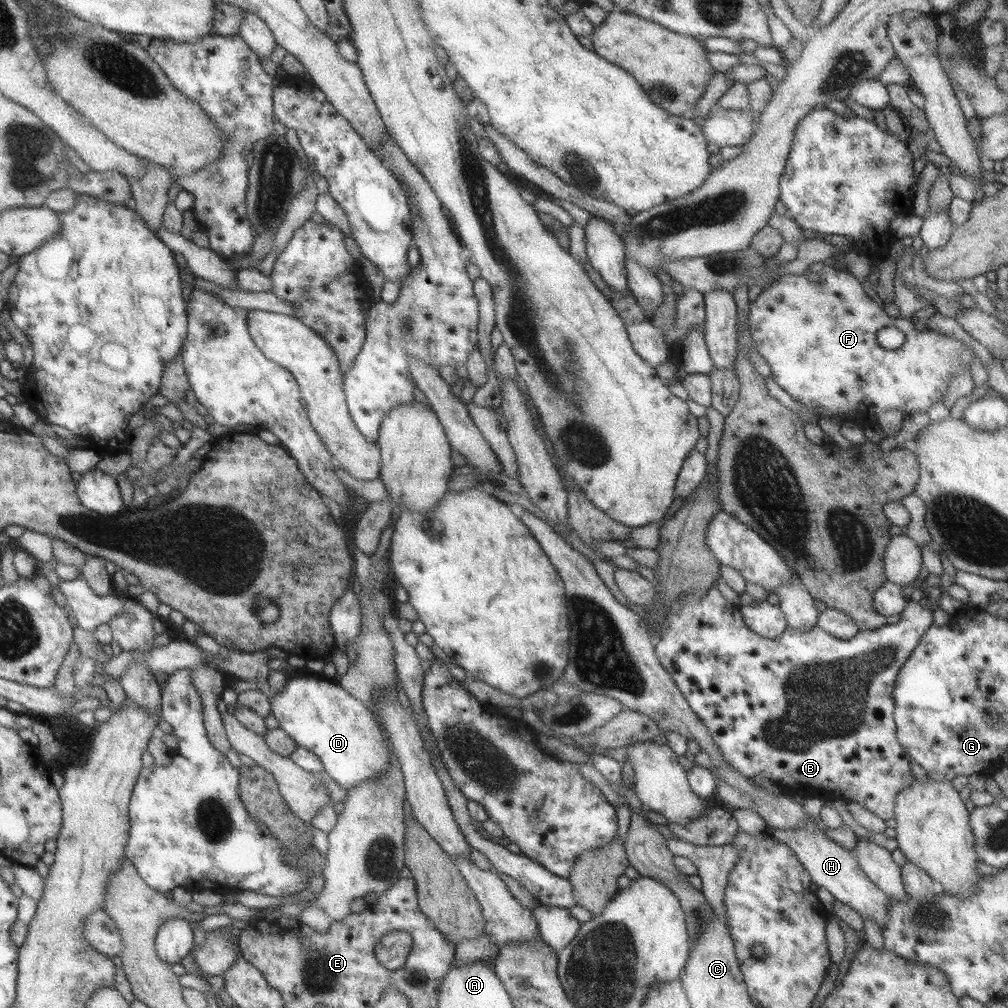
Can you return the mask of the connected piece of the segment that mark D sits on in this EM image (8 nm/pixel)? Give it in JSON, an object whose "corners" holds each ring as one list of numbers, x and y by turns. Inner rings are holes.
{"corners":[[309,675,292,678,287,681,280,693,274,692,270,700,271,713,278,719,279,728,282,728,297,746,308,748,317,754,330,778,347,791,365,780,379,778,391,767,391,752,385,738,382,738,373,712,361,700,344,690,337,680,327,678,320,680]]}

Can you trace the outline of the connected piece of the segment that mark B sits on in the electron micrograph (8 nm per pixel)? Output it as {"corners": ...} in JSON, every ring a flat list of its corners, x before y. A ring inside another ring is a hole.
{"corners":[[712,586,704,592,702,598,696,594,684,596,675,600,671,611,665,620,665,631,661,638,655,643,655,651,662,666,670,673,672,680,677,684,680,692,688,701,689,707,699,716,702,723,708,728,711,739,719,748,723,760,745,778,753,776,765,776,780,785,800,788,806,796,827,796,829,799,857,802,867,808,872,814,876,814,885,821,894,818,895,806,898,793,907,784,915,779,910,770,911,758,906,754,902,745,898,742,896,733,896,722,893,714,896,703,894,702,894,691,898,671,908,660,911,652,918,646,924,633,934,625,932,621,933,610,924,609,920,602,908,601,901,612,901,619,895,624,886,623,877,629,858,631,856,636,848,640,842,640,832,636,829,632,822,630,818,625,810,630,800,630,786,627,786,630,778,638,764,638,750,630,746,626,741,607,724,598,717,587]]}

